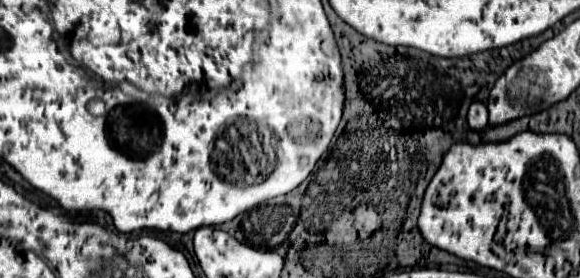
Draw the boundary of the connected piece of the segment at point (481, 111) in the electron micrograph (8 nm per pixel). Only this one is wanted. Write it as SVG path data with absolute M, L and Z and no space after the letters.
M473 101L469 107L469 115L467 115L471 129L483 129L487 125L487 119L489 119L487 105L483 101Z

